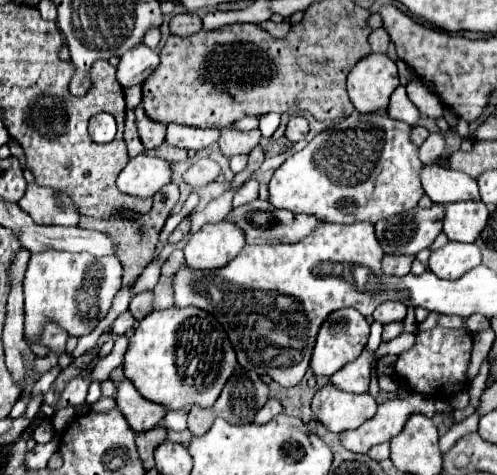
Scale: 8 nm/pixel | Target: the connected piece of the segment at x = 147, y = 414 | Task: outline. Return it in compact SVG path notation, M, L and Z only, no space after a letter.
M124 380L118 384L116 402L118 402L118 410L124 414L128 426L134 432L152 430L152 426L158 426L166 416L166 406L144 400L140 392L132 388L130 380Z

